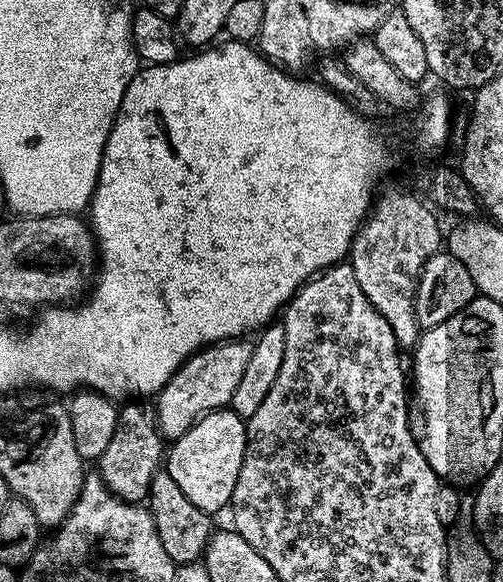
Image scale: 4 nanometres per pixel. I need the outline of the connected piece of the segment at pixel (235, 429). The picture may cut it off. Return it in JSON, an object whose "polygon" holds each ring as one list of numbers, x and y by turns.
{"polygon":[[223,408,204,415,184,436,173,439,164,458,164,470,176,480,180,492,204,513,214,516,217,510,225,511,236,488,236,476,246,451,246,423,235,410]]}

